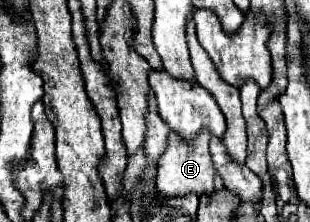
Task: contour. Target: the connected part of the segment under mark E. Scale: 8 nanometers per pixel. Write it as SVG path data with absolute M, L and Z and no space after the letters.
M201 131L201 135L197 135L197 139L193 139L193 147L189 147L189 143L181 143L181 139L177 139L177 135L169 133L167 137L167 149L163 151L161 159L157 161L159 173L157 173L157 191L167 197L181 197L187 193L213 193L215 191L215 167L209 150L209 131Z

